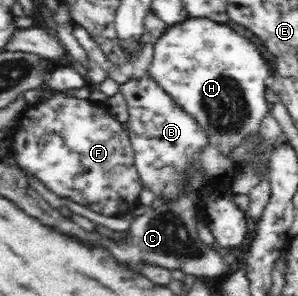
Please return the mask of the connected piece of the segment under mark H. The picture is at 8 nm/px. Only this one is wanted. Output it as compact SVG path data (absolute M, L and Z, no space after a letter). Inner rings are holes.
M188 17L188 19L182 19L182 21L174 23L174 25L168 25L164 29L164 33L153 44L153 52L153 59L147 69L148 76L155 79L162 86L162 89L165 89L166 93L169 93L186 113L189 113L200 126L207 130L212 145L224 152L228 147L238 145L246 135L258 132L260 123L269 110L268 102L265 98L265 88L268 87L265 78L269 76L270 68L268 68L268 64L264 60L264 57L262 57L262 53L258 50L258 47L250 39L242 36L242 34L238 34L227 22L218 22L207 17Z

